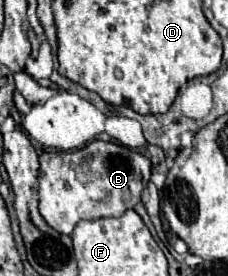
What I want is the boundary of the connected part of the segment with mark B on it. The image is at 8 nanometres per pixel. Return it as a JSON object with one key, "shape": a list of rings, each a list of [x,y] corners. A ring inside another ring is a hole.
{"shape":[[[103,140],[73,152],[43,152],[39,164],[39,212],[61,234],[71,234],[81,220],[115,218],[135,208],[151,178],[151,162],[141,152]]]}

